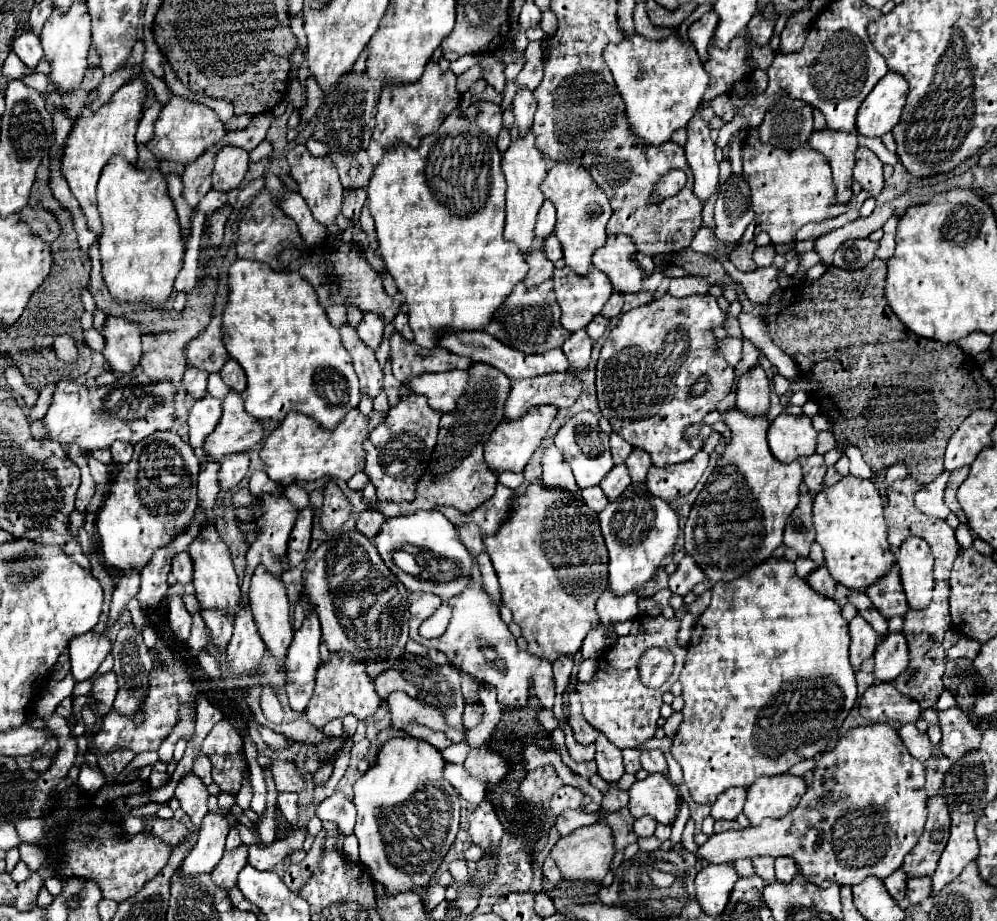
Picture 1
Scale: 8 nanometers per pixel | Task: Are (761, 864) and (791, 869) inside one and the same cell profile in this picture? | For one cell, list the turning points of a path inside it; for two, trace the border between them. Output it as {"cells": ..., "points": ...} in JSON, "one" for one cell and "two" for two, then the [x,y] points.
{"cells":"two","points":[[774,859],[776,881]]}

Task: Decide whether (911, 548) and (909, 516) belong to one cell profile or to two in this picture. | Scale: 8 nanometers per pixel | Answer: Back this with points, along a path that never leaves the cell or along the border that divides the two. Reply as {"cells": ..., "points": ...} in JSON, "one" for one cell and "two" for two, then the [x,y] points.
{"cells":"two","points":[[895,552],[911,536],[920,536],[923,540],[926,540],[934,558],[934,581],[936,581]]}

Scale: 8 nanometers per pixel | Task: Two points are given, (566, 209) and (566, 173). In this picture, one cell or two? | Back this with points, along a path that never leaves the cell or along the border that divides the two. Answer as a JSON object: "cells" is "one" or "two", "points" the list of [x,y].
{"cells":"one","points":[[572,191]]}

